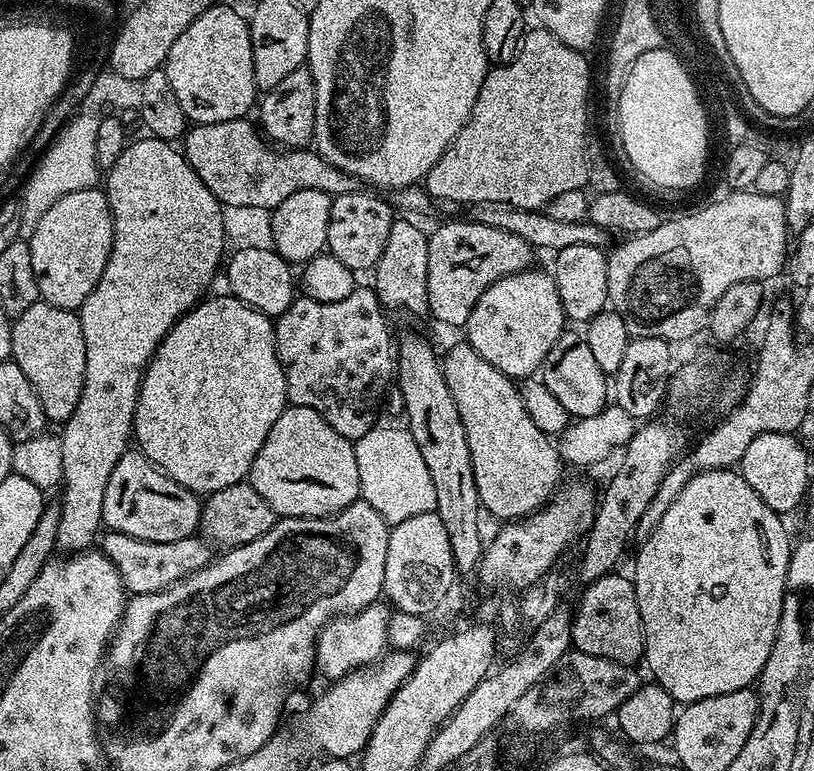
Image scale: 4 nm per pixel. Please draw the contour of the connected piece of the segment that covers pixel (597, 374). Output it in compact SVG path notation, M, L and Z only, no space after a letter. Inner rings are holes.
M566 330L554 342L550 354L546 354L542 365L542 379L546 390L566 406L569 417L579 418L593 416L605 408L610 400L610 380L598 366L590 346L586 346L583 335L579 331Z

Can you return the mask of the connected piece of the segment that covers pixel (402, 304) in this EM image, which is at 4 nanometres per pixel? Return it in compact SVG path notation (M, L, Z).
M393 219L390 234L386 238L386 250L378 258L374 275L374 291L385 309L397 308L400 312L409 312L412 316L425 315L428 312L428 291L426 290L426 266L430 262L428 249L429 233L423 232L416 224L408 220Z

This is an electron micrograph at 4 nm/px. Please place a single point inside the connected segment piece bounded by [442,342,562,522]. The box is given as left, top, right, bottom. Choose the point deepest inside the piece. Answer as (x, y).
(516, 467)

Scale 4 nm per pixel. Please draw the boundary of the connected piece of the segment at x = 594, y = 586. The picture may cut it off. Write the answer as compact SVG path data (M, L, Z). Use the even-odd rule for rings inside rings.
M609 574L598 578L583 589L584 593L581 594L580 601L574 604L572 613L572 648L575 651L594 654L598 658L606 658L619 664L636 666L644 659L644 627L642 614L638 610L636 585L627 575L616 575Z

